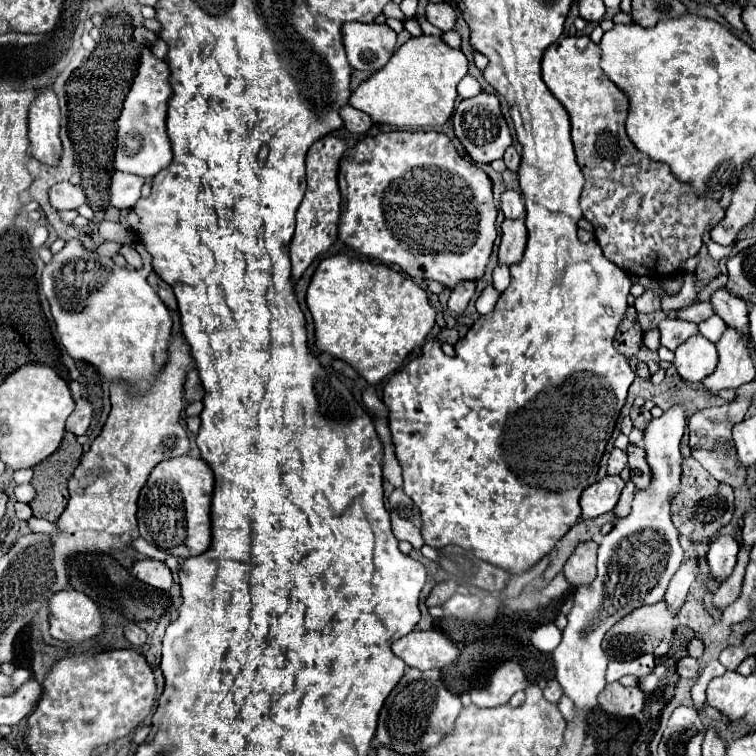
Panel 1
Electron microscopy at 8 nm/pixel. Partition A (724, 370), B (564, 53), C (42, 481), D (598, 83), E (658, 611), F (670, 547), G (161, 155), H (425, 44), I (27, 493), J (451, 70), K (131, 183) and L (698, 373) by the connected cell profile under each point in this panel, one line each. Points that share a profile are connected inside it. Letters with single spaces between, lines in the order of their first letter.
A
B D
C
E
F
G
H J
I
K
L

